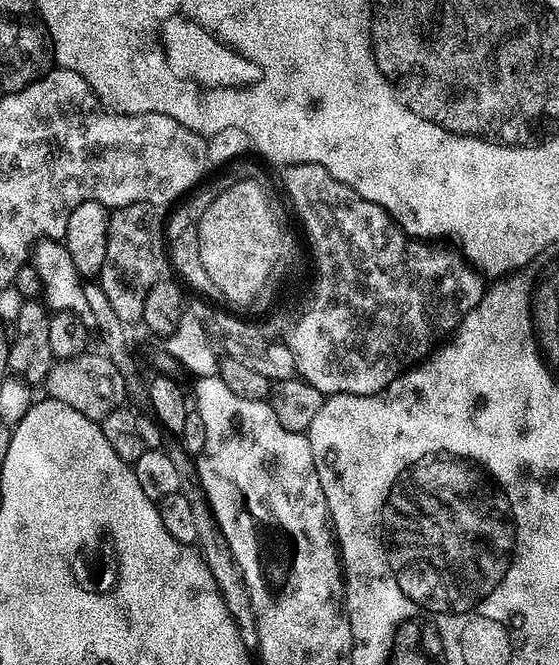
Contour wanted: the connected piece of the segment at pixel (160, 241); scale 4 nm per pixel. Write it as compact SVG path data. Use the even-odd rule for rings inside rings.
M131 204L111 209L106 238L106 262L98 277L100 289L126 326L139 325L144 319L146 296L170 268L166 247L166 224L154 204ZM166 271L167 272L164 272Z

